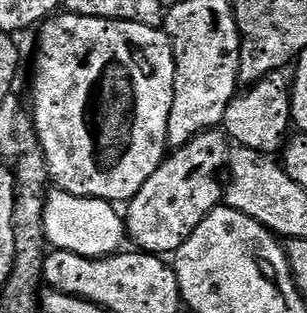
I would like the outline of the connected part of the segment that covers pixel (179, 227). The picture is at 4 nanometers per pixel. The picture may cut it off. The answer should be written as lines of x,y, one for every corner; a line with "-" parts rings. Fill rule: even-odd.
215,129
205,131
196,137
192,137
183,147
175,147
167,154
166,159
156,169
140,189
134,198
129,200
130,215
128,211
128,223
132,228
132,239
139,243
141,250
146,253
166,253
162,251
181,252
182,246
192,237
192,233
219,206
224,199
224,179
218,174
222,171
222,166
227,166
231,158
232,140
225,130

